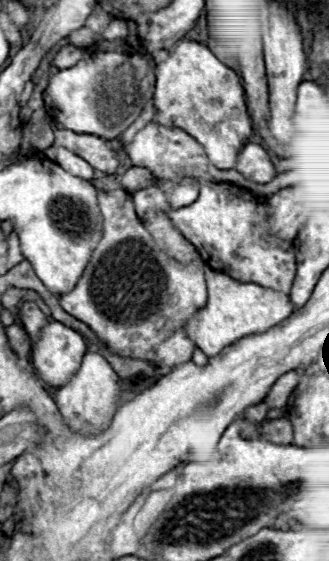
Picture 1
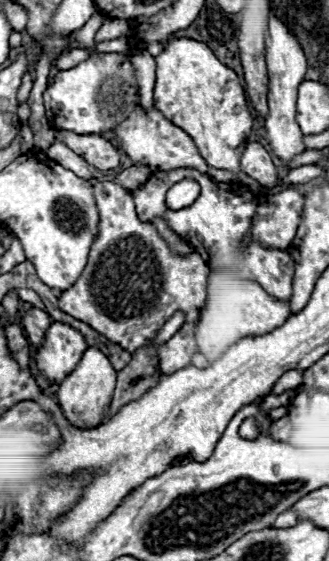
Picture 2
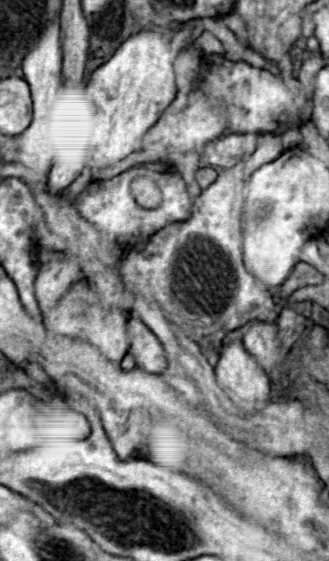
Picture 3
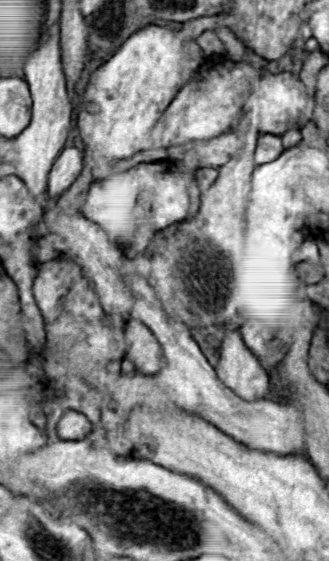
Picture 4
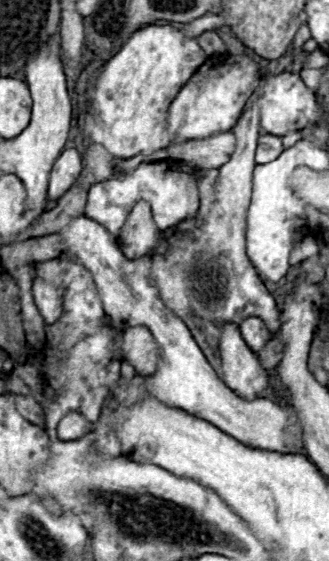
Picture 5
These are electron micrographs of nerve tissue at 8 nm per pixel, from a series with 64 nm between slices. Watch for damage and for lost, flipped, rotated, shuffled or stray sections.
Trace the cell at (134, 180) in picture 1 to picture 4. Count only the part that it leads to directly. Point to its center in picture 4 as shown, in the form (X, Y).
(205, 177)

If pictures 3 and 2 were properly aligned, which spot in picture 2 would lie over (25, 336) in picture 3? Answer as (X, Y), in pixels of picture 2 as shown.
(303, 336)

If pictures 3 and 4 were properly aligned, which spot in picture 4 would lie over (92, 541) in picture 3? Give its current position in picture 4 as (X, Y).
(92, 541)

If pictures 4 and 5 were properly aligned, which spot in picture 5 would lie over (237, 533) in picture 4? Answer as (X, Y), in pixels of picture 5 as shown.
(237, 533)

